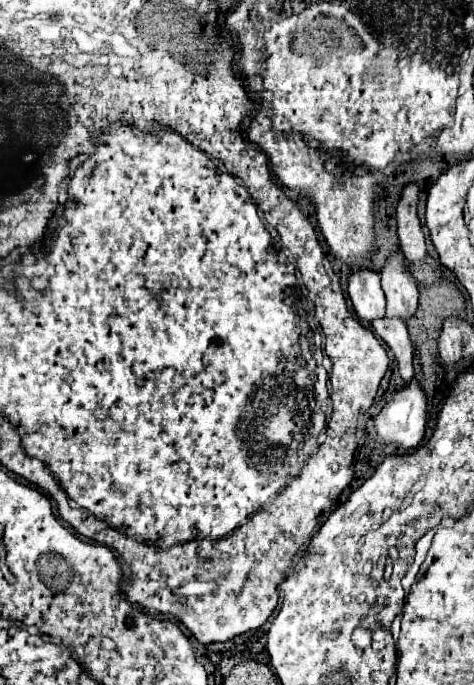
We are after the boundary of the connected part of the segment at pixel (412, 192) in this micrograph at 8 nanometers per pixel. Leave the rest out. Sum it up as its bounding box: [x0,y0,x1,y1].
[396,183,426,265]

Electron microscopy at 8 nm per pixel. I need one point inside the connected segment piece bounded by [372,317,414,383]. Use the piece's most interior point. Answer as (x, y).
(393, 332)

